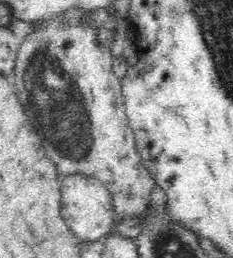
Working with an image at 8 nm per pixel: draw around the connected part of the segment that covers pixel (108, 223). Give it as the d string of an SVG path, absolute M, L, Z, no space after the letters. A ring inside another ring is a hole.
M65 175L62 177L60 191L61 215L70 230L82 241L95 241L106 237L115 224L116 211L112 207L110 192L95 177L86 175Z

